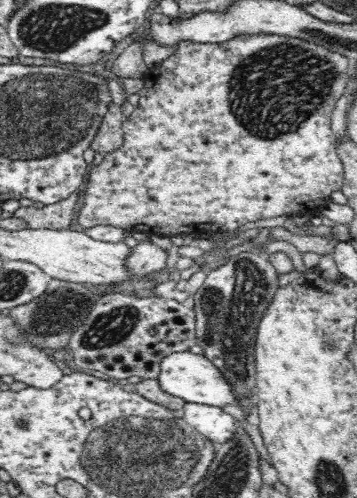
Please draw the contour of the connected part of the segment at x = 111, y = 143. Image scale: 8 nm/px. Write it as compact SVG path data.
M112 102L99 125L96 137L91 142L92 150L104 156L108 152L121 148L124 137L123 124L125 118L121 106Z

